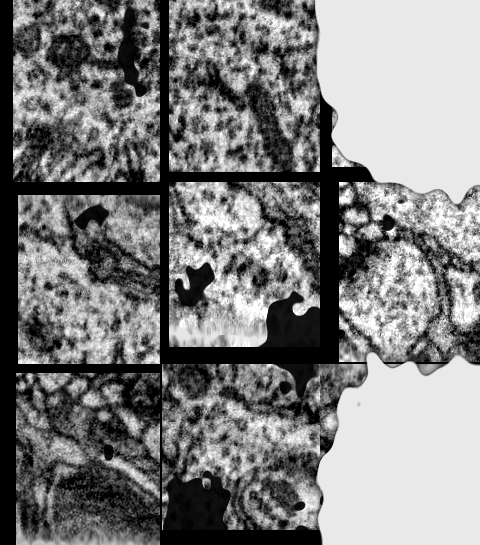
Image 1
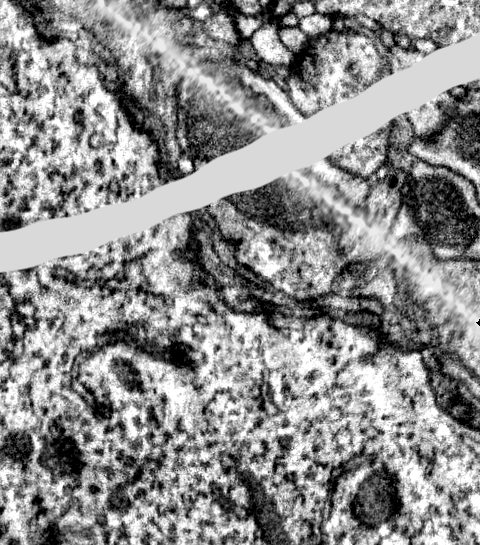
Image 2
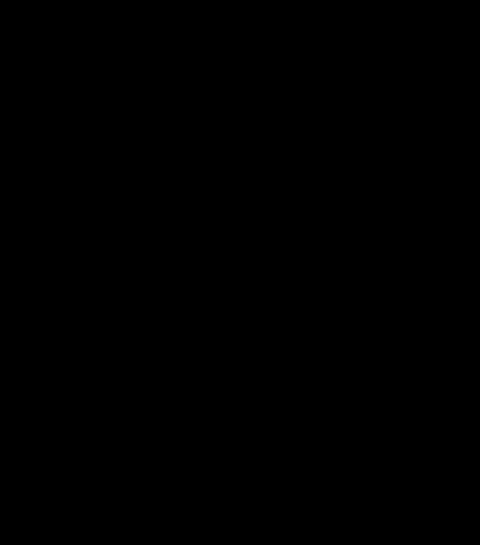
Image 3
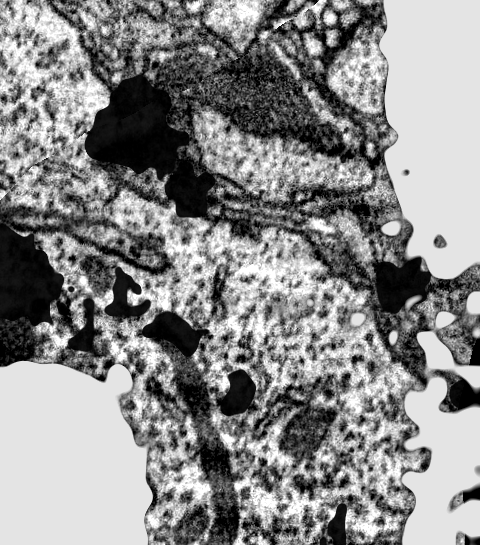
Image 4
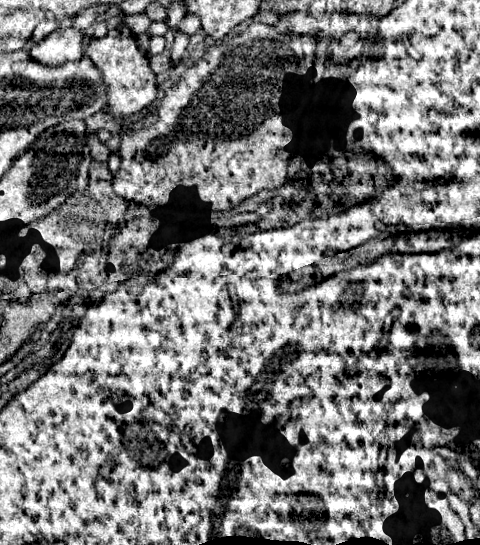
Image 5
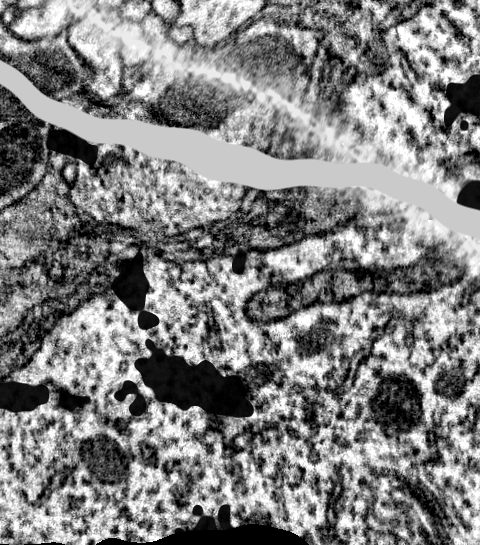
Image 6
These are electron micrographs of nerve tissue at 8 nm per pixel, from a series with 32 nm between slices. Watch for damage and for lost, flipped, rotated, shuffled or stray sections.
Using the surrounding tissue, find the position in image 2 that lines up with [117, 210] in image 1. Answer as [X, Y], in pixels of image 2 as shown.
[249, 232]

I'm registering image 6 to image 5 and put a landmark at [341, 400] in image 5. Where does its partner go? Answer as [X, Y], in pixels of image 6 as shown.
[300, 434]

